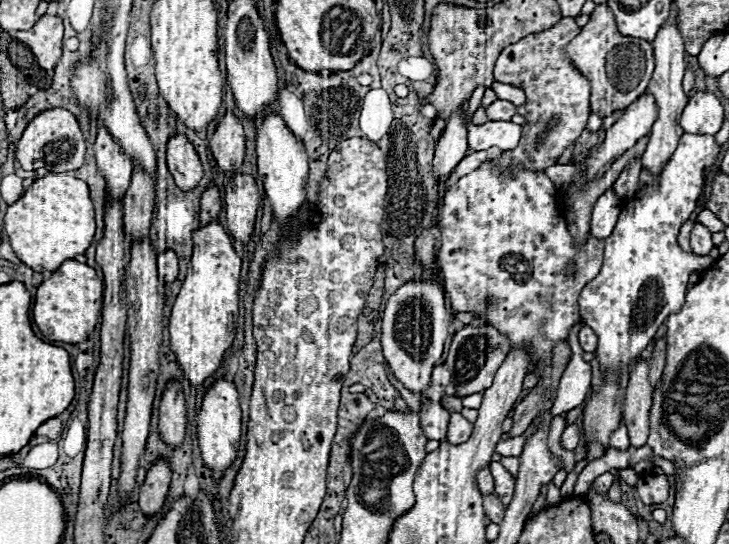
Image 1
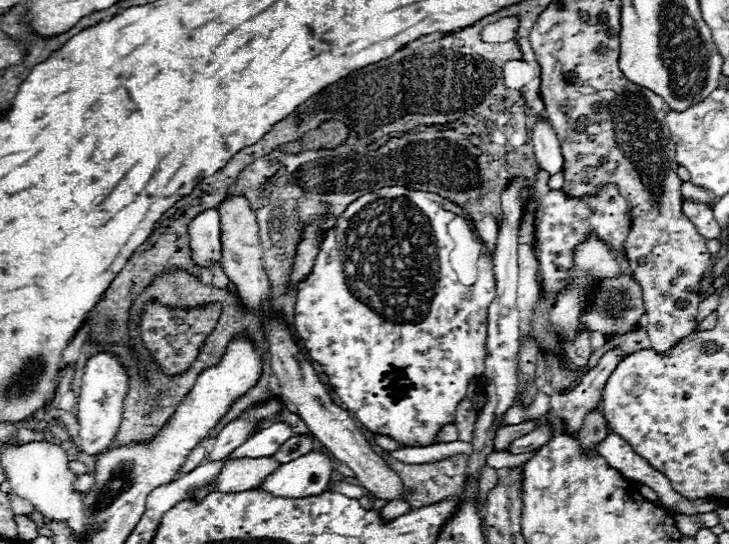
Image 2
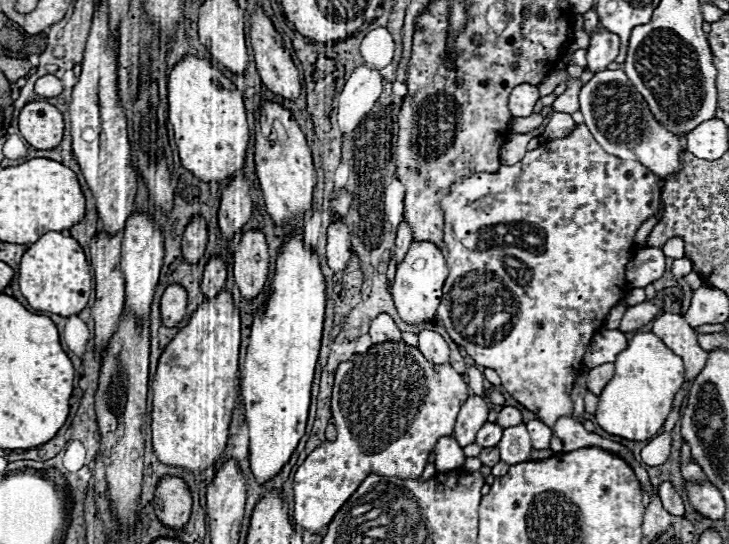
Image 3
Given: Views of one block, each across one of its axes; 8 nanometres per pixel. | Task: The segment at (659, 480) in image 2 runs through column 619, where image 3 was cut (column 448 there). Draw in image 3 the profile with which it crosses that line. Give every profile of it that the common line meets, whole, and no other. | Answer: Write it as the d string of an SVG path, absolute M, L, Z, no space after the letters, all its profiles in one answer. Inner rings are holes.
M452 436L440 438L436 442L434 448L434 464L438 472L450 472L450 470L458 470L464 464L464 454L462 448L458 446L458 442L454 442Z

